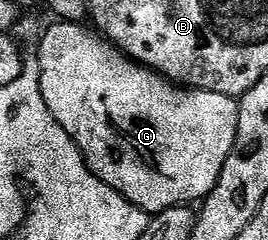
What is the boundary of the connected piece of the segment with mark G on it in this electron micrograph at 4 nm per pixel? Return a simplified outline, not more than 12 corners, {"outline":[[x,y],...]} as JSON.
{"outline":[[54,23],[40,91],[147,215],[201,202],[238,101]]}

